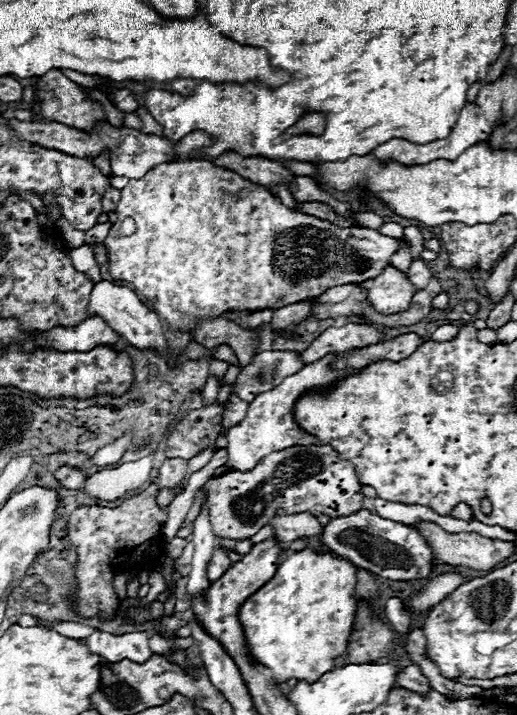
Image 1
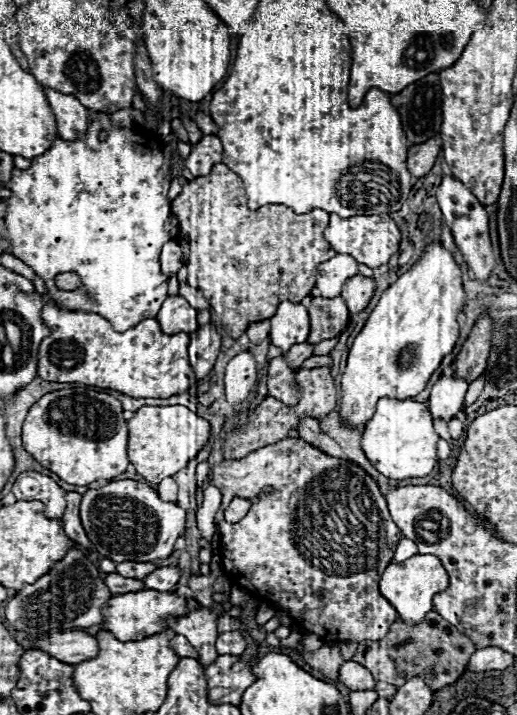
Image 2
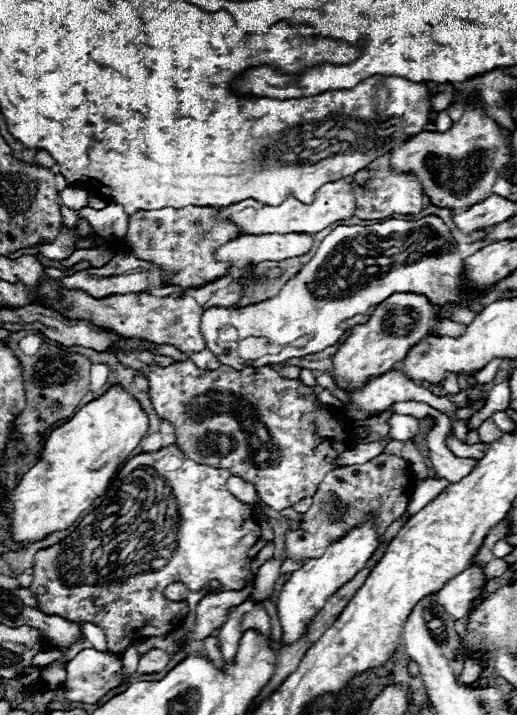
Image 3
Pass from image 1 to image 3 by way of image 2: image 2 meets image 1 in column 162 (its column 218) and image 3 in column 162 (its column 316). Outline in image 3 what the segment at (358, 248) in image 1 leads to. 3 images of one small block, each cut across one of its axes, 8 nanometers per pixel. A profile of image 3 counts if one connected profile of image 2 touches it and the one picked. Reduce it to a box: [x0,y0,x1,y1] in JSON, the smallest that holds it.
[118,206,242,288]

